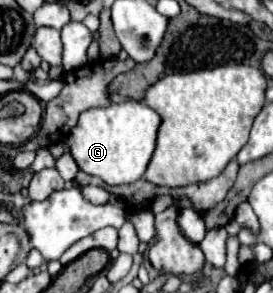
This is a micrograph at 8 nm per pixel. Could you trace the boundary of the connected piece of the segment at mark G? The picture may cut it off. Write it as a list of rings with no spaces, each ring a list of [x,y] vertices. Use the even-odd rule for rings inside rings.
[[[143,101],[113,103],[81,113],[77,125],[69,133],[71,155],[79,169],[103,179],[107,185],[125,185],[143,177],[147,163],[155,151],[161,117]]]

